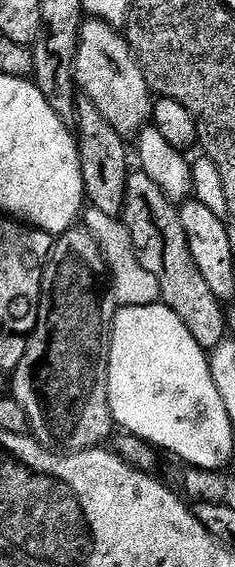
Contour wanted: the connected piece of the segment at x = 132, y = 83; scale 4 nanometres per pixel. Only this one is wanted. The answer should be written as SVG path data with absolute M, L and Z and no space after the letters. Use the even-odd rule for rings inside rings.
M100 18L82 19L81 29L77 32L77 49L73 58L73 82L79 89L80 95L91 98L96 108L115 126L120 136L129 138L141 131L142 127L150 123L153 115L154 97L149 91L147 82L143 78L143 70L139 70L137 59L129 49L129 43L124 35L114 25L108 24Z

